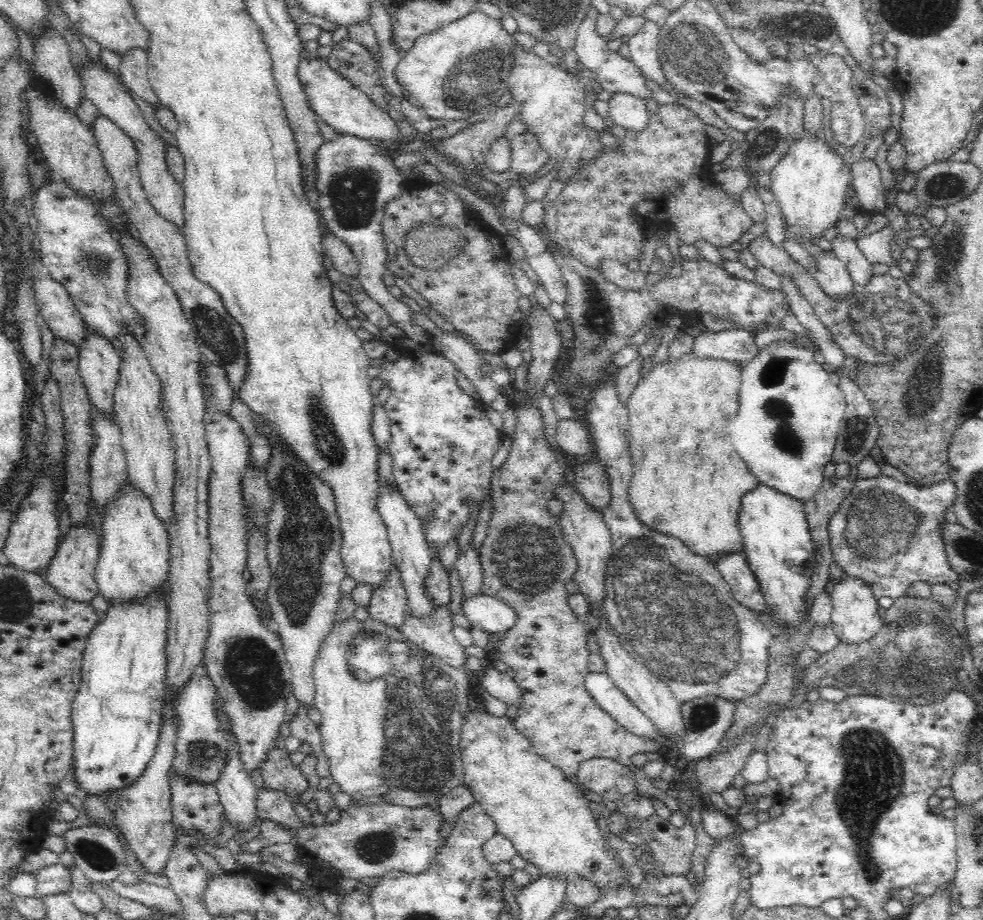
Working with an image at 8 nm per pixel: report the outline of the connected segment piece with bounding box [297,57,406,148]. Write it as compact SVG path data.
M319 57L302 60L297 67L297 73L309 105L318 120L329 124L336 132L361 139L373 138L380 144L393 148L406 140L401 136L395 120L388 112L376 106L366 93L358 89L354 90L352 83L331 70L326 61L320 60Z

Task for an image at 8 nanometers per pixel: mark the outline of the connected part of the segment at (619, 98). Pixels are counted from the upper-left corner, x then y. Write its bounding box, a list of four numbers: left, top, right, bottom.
[609,93,649,133]

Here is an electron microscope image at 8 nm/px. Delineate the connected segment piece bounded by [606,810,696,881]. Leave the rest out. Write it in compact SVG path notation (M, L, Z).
M615 810L611 812L607 821L607 828L610 834L625 838L628 834L639 835L642 838L642 843L648 846L649 850L643 850L638 857L636 857L636 864L642 874L644 874L646 881L648 876L651 878L662 877L679 877L688 876L687 874L692 871L692 864L690 856L692 856L693 850L696 847L695 828L690 825L690 818L683 816L686 824L682 828L676 828L670 823L668 818L661 818L656 815L650 816L646 819L640 819L640 817L624 817L620 811Z

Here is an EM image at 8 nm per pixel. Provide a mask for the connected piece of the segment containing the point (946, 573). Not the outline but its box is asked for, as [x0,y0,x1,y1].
[828,473,959,600]

